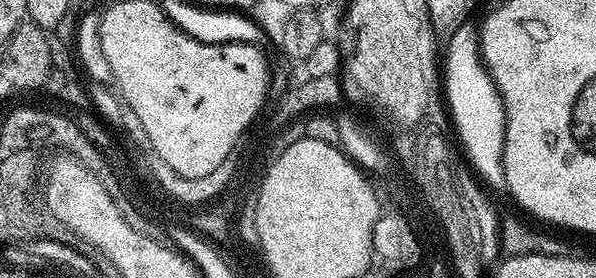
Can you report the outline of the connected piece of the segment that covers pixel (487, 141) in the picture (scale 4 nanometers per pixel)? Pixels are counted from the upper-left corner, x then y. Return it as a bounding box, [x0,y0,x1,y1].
[443,21,506,189]

